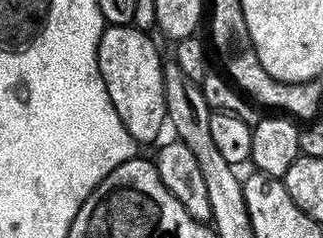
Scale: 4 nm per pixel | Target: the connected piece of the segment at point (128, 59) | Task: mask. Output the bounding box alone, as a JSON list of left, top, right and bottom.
[97,25,167,143]

